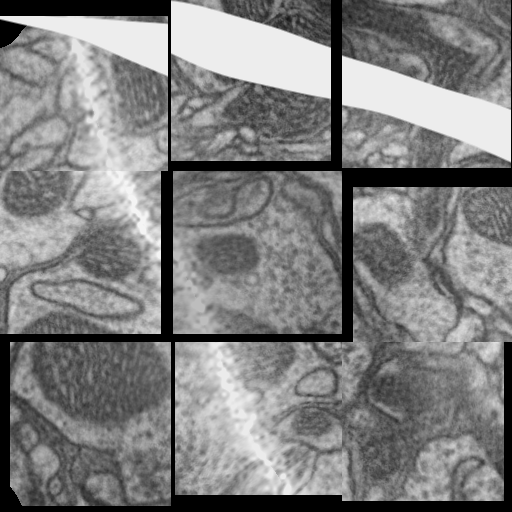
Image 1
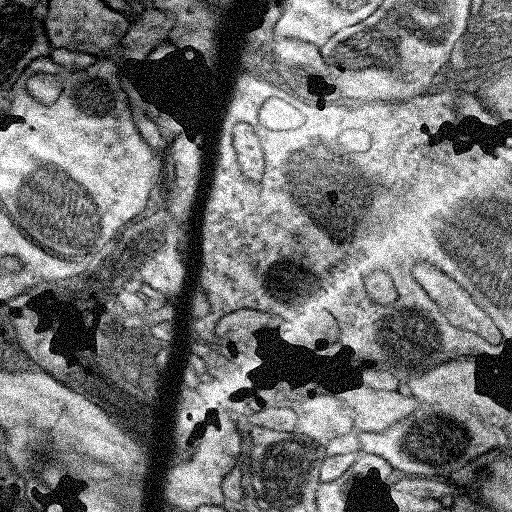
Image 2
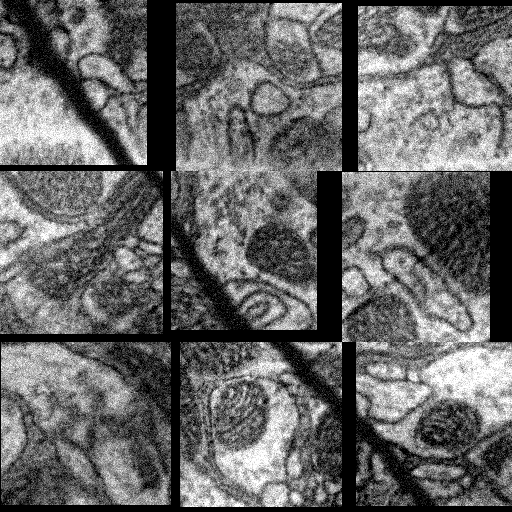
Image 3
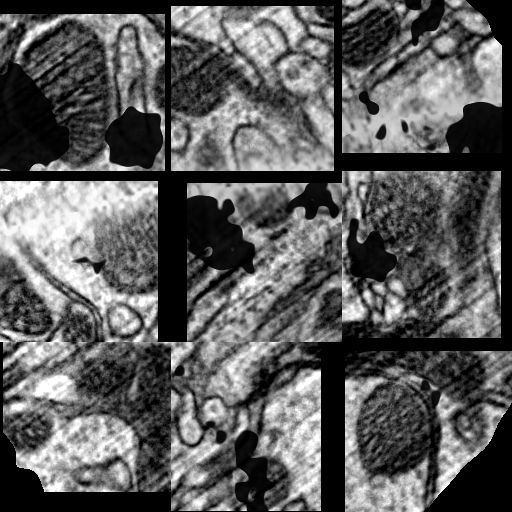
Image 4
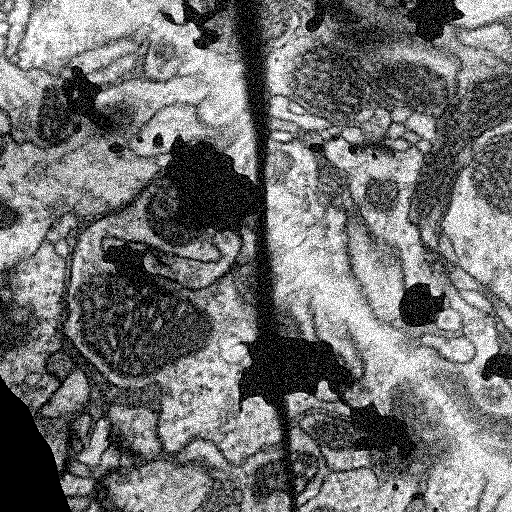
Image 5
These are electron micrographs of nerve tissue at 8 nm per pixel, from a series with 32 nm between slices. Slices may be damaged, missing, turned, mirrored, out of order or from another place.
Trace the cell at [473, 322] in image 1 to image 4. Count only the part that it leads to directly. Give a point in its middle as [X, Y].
[214, 410]

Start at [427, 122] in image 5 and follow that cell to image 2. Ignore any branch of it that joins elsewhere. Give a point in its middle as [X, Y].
[131, 302]

